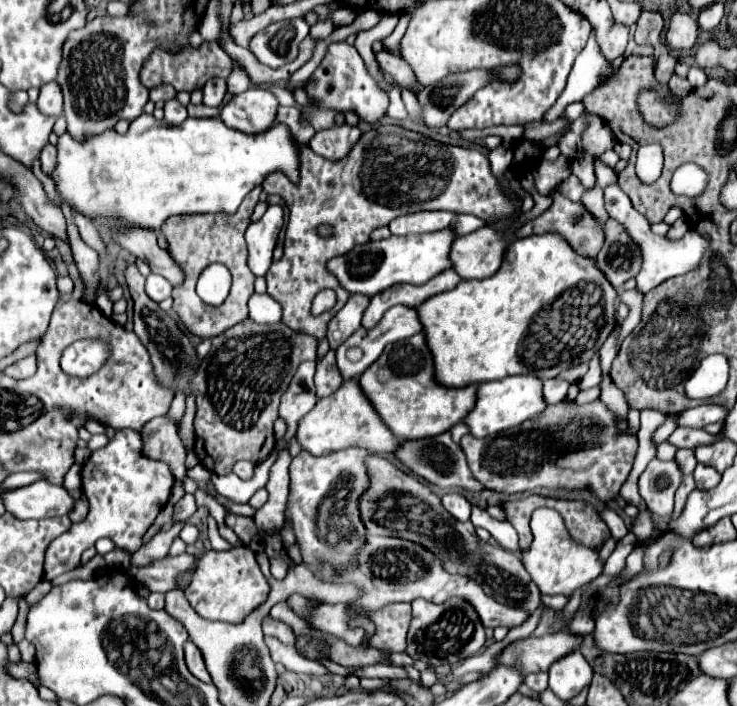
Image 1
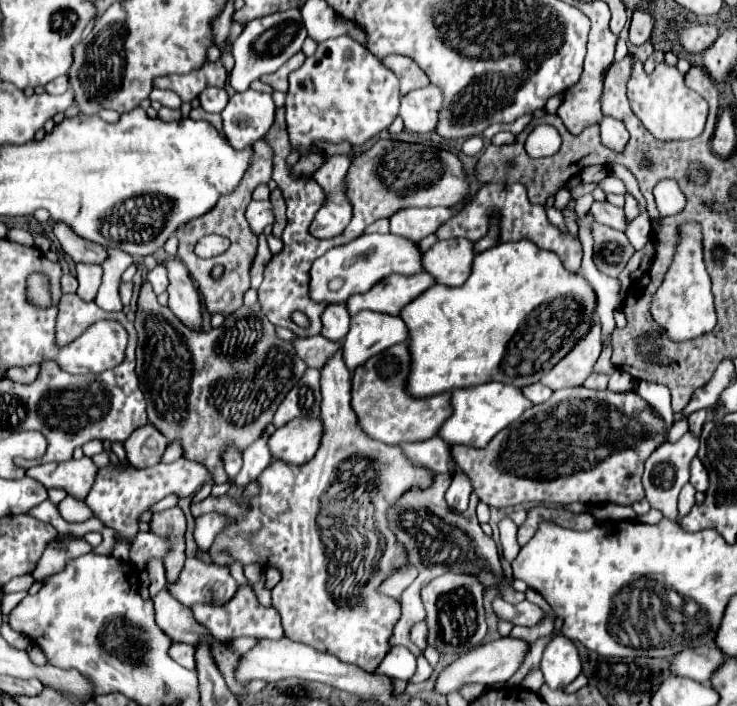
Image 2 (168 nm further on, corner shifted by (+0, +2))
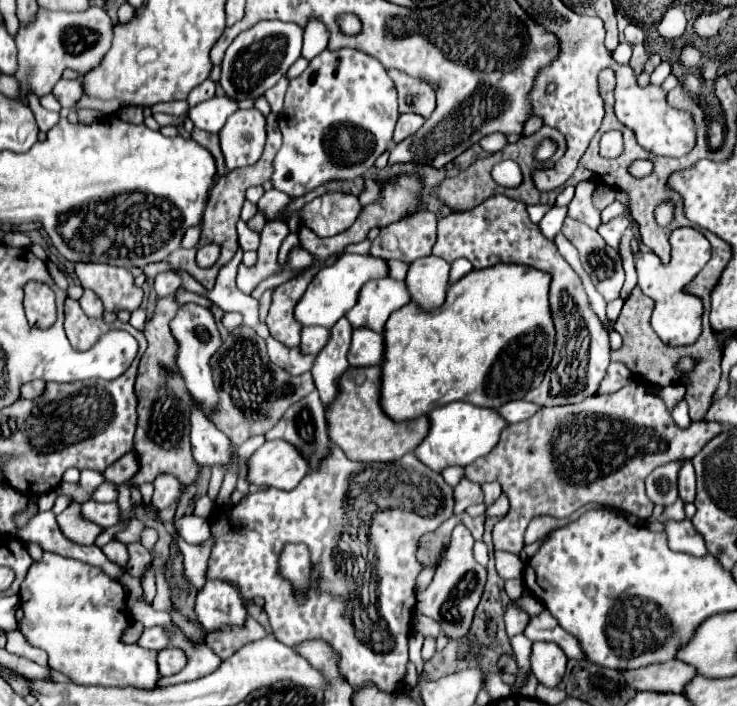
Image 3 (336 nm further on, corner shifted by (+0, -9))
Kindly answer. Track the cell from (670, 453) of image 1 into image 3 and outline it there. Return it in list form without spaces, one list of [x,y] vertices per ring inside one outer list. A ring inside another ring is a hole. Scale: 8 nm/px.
[[[685,400],[677,402],[677,404],[673,406],[673,410],[671,410],[673,420],[675,420],[677,424],[681,424],[681,426],[689,426],[691,420],[689,420],[689,412],[687,412],[687,410],[689,410],[689,408],[687,408],[687,402],[685,402]]]

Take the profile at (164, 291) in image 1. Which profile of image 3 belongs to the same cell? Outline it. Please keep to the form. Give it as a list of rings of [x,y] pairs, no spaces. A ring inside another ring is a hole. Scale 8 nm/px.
[[[167,270],[167,272],[161,272],[155,280],[153,280],[153,288],[157,292],[159,298],[175,292],[177,288],[181,288],[181,276],[177,270]]]

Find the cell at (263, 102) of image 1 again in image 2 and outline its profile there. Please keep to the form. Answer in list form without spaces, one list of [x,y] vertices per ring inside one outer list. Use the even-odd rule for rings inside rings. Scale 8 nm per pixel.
[[[247,89],[243,93],[235,93],[227,107],[221,111],[223,117],[223,133],[243,149],[265,137],[275,119],[275,105],[269,93],[259,93]]]

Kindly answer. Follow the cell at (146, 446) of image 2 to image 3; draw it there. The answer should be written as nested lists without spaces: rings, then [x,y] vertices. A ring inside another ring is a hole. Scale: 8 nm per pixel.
[[[133,452],[125,454],[121,460],[117,460],[117,464],[111,464],[107,470],[105,470],[105,482],[111,482],[111,484],[125,484],[129,482],[131,476],[137,474],[137,458],[133,456]]]

